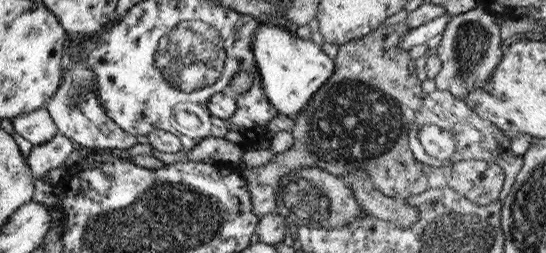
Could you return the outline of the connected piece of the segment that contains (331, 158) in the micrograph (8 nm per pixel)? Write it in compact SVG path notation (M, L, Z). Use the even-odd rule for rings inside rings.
M404 22L393 25L375 27L372 32L357 38L357 40L338 45L338 51L332 58L335 69L327 81L315 90L305 107L293 117L293 145L282 154L274 154L269 165L252 168L248 173L240 171L246 178L246 188L251 198L251 211L259 216L275 211L275 194L279 190L279 178L293 174L295 169L317 168L328 174L346 181L352 171L365 172L371 178L371 185L385 197L395 200L407 200L428 189L451 188L453 192L462 195L466 200L477 206L494 202L500 191L504 174L499 166L483 160L469 160L455 162L450 166L425 166L414 159L408 145L407 134L411 128L416 128L413 114L421 106L426 94L421 89L421 82L417 79L414 60L407 49L397 47L399 40L409 32Z

